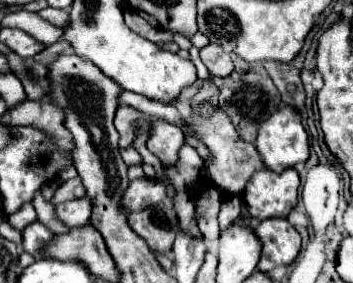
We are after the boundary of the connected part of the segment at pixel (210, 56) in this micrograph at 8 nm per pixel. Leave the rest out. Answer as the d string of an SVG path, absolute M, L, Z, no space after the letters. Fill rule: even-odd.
M220 44L204 46L200 50L200 58L212 76L228 76L234 70L234 62L232 62L230 54Z

